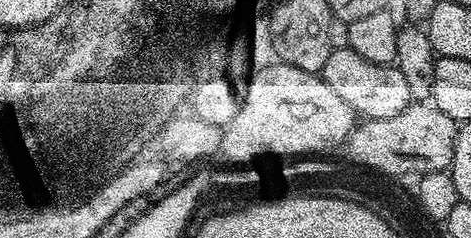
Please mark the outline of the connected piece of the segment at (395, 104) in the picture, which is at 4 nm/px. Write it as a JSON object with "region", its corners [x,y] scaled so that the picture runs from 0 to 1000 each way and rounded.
{"region":[[[743,197],[703,202],[696,261],[688,261],[679,315],[688,345],[696,345],[696,361],[705,361],[705,378],[713,378],[718,408],[730,412],[730,429],[747,445],[754,479],[777,504],[834,496],[875,433],[866,345],[843,277],[781,261],[781,244],[764,244],[764,227]]]}

